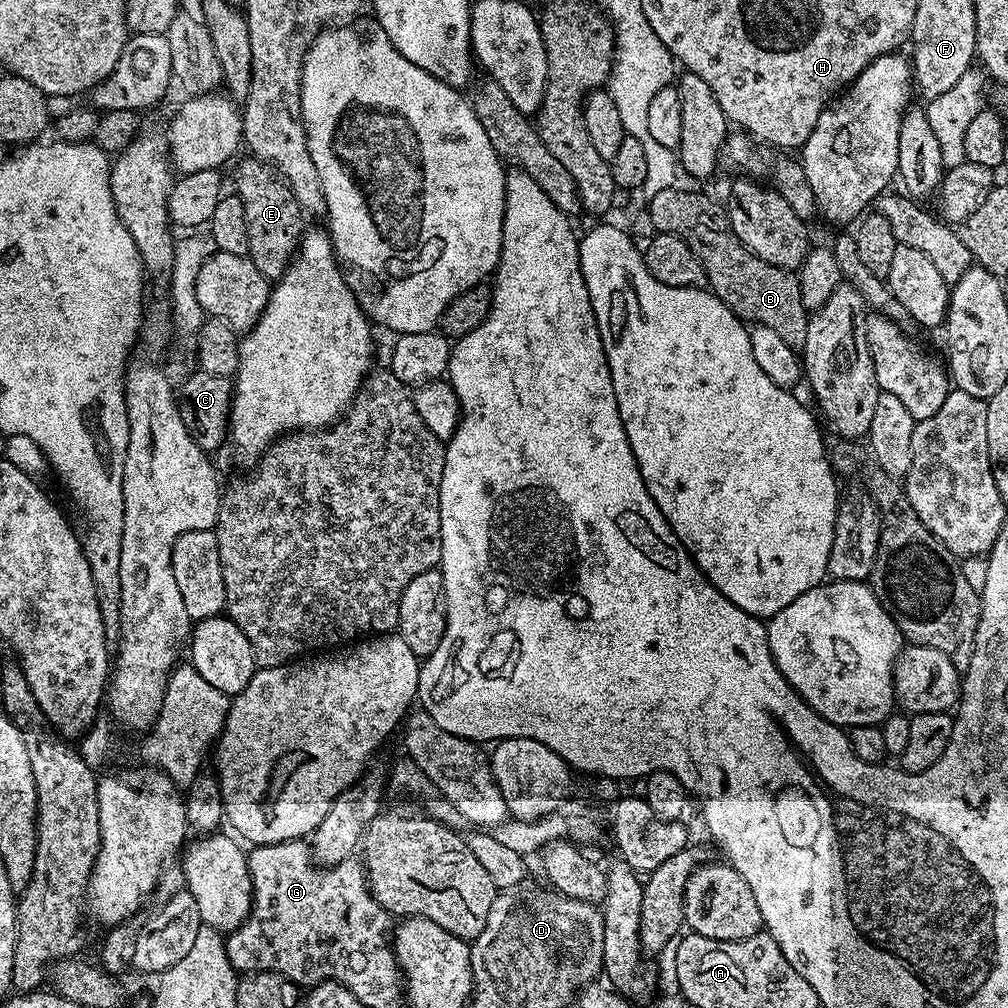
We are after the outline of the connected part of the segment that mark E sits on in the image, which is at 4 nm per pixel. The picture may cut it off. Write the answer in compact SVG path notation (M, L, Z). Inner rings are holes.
M247 158L236 168L236 188L234 194L242 202L246 210L246 230L248 231L248 257L252 259L253 269L260 272L269 282L275 282L284 275L284 269L290 263L290 257L297 247L302 235L300 228L300 216L302 209L300 203L294 198L290 186L281 177L276 175L276 169L271 164L265 164L263 160Z

